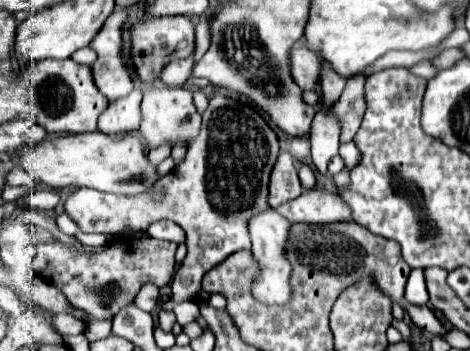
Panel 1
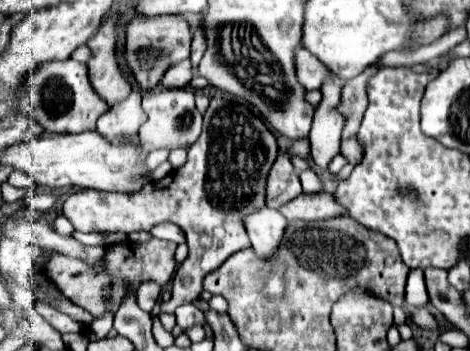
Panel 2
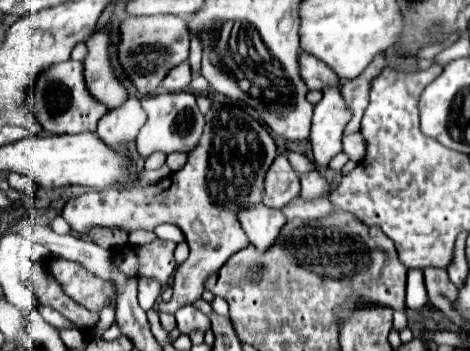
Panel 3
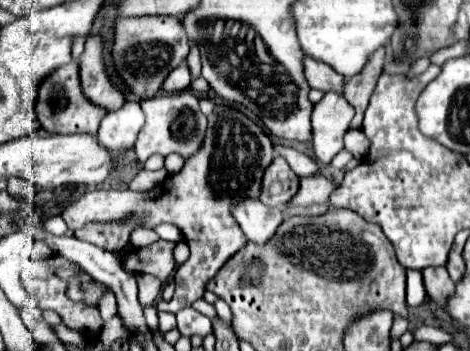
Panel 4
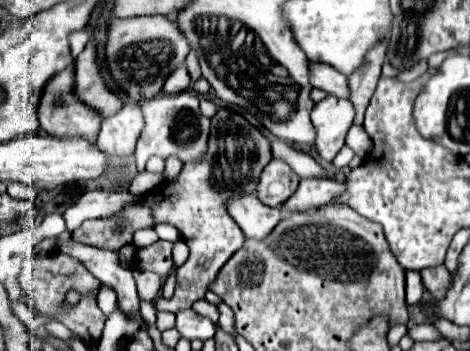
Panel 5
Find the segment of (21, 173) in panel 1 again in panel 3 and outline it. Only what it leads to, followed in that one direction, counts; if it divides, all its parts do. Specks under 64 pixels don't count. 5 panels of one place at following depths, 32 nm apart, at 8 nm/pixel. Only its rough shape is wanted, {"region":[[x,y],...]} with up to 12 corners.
{"region":[[16,172],[8,176],[8,184],[22,190],[28,200],[36,194],[34,186],[26,176]]}

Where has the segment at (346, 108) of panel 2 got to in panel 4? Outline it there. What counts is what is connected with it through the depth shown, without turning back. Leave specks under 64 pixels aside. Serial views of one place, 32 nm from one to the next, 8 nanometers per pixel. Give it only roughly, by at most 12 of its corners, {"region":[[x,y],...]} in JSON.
{"region":[[384,48],[370,56],[360,74],[344,84],[356,110],[348,130],[360,128],[364,110],[384,68]]}

